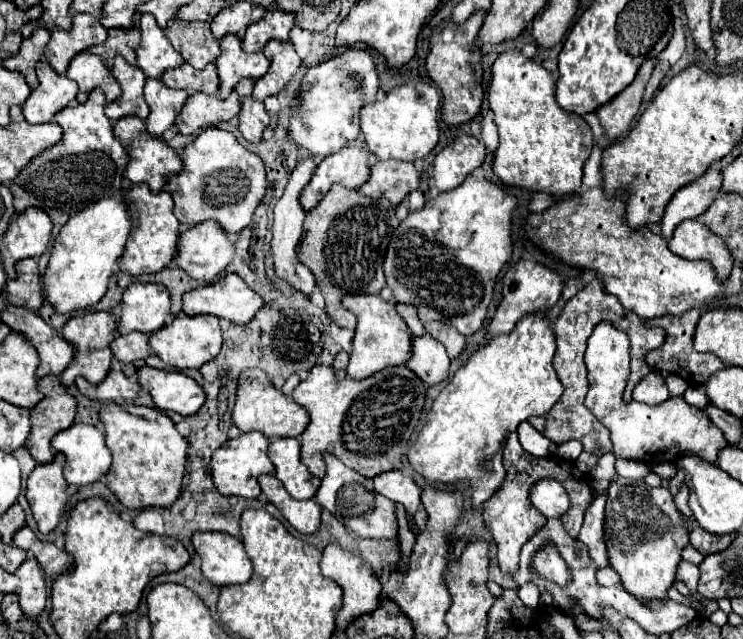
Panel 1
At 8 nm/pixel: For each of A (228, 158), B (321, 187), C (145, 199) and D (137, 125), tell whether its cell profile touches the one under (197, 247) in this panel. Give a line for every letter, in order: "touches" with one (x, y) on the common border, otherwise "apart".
A: touches (211, 220)
B: apart
C: touches (178, 245)
D: apart

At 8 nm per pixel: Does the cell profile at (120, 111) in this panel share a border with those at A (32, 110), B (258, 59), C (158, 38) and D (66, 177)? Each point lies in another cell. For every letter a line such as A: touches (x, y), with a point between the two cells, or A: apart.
A: apart
B: apart
C: touches (142, 70)
D: touches (106, 115)

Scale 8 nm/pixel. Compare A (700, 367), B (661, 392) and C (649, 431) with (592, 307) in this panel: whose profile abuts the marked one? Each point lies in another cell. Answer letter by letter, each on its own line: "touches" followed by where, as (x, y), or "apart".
A: touches (656, 347)
B: touches (639, 381)
C: touches (587, 378)

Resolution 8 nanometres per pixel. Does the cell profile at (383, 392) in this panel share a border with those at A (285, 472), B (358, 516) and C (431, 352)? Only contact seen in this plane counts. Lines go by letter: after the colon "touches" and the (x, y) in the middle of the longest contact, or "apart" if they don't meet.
A: touches (304, 463)
B: touches (343, 463)
C: touches (416, 374)

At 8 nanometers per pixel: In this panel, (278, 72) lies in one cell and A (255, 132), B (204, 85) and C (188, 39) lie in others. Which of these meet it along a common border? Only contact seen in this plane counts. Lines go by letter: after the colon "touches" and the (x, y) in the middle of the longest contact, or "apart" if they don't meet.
A: touches (252, 93)
B: apart
C: apart

